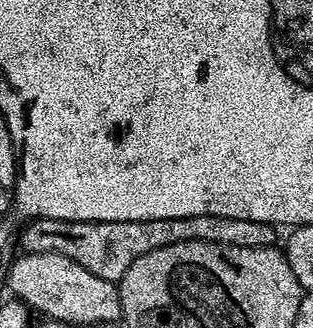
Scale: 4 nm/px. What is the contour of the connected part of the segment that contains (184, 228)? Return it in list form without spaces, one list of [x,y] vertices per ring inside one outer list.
[[[198,215],[197,217],[173,217],[172,219],[154,219],[153,221],[101,221],[94,223],[93,221],[77,221],[76,219],[37,219],[32,218],[31,223],[24,229],[23,235],[21,231],[21,247],[24,252],[33,255],[44,255],[45,253],[53,253],[54,255],[64,255],[69,257],[77,265],[81,265],[85,269],[89,269],[89,273],[97,273],[97,277],[101,277],[105,281],[118,284],[124,273],[129,269],[129,265],[133,265],[133,261],[137,261],[137,257],[145,257],[145,253],[153,253],[153,249],[161,249],[165,245],[173,245],[181,241],[205,241],[206,243],[224,243],[225,245],[233,245],[234,247],[274,247],[276,228],[270,223],[258,223],[257,221],[249,221],[248,219],[234,219],[233,217],[217,217],[216,215]]]

